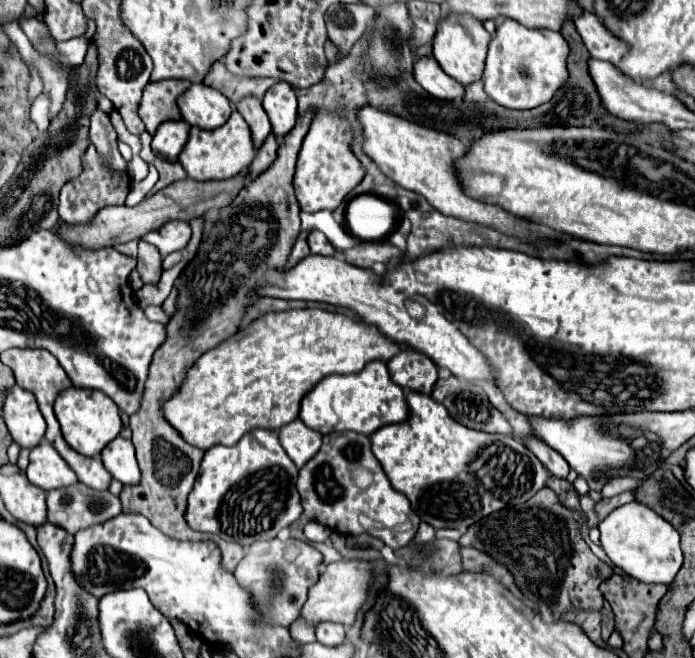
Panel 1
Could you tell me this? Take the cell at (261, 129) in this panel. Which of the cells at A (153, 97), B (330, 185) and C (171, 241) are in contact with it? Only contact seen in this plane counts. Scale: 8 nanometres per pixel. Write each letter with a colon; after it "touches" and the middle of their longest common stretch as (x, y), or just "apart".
A: apart
B: apart
C: apart

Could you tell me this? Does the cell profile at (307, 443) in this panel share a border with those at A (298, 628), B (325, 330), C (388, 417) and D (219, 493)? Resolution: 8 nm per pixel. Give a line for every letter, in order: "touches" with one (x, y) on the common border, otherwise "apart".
A: apart
B: touches (288, 423)
C: touches (309, 426)
D: touches (285, 451)

